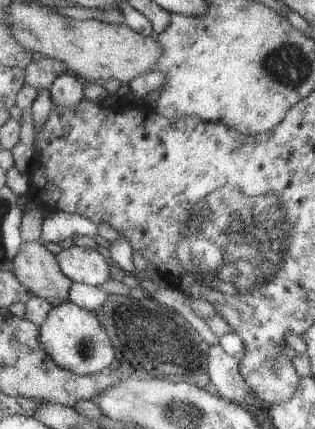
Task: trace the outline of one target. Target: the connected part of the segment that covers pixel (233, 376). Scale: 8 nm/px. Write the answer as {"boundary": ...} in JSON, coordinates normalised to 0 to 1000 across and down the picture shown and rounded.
{"boundary":[[[695,800],[670,804],[667,834],[657,846],[670,865],[673,890],[692,918],[733,930],[759,944],[844,949],[841,937],[794,904],[765,865],[762,828],[727,828]]]}

